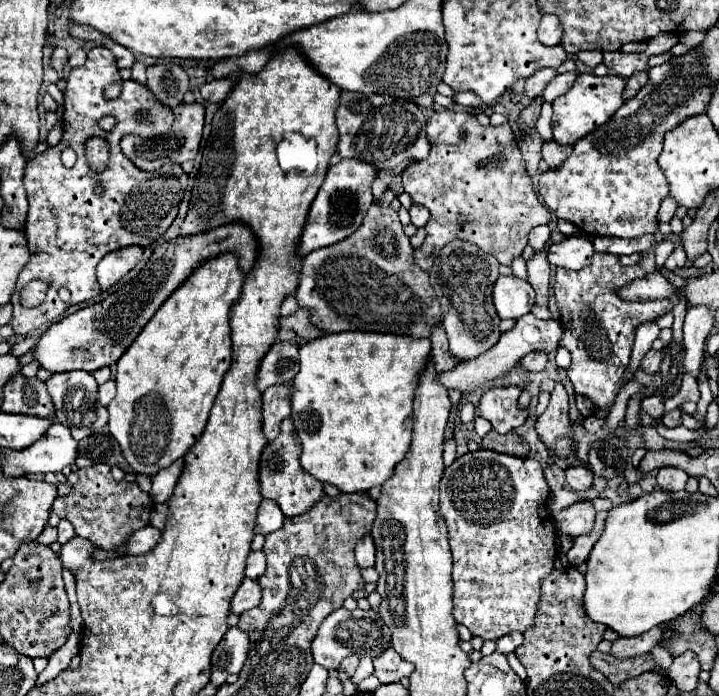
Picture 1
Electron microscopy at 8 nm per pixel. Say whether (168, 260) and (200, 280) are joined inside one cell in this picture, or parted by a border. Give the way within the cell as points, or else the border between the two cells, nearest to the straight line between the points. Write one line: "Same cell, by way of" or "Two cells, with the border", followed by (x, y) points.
Two cells, with the border (163, 304), (189, 279), (193, 271), (197, 270), (197, 267), (212, 261), (214, 258), (223, 257), (224, 254), (230, 254)

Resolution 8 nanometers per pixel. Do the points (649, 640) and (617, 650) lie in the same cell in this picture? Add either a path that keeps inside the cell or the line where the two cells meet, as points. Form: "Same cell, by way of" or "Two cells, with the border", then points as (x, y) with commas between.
Same cell, by way of (623, 652)

